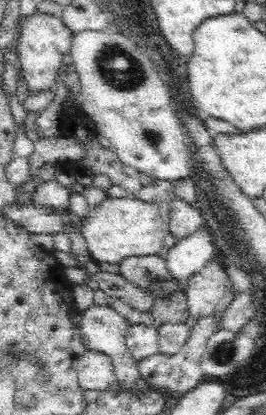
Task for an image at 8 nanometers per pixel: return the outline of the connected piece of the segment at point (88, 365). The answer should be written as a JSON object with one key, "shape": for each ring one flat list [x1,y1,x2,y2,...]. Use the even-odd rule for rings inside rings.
{"shape":[[86,349,77,373,80,386,85,390,104,391,115,379,113,363,108,355]]}

